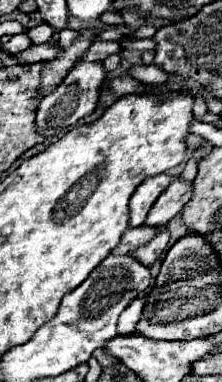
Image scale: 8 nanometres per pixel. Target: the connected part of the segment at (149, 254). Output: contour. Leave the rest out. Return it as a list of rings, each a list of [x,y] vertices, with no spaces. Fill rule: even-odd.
[[[156,227],[156,237],[152,241],[148,241],[148,245],[142,245],[138,251],[134,251],[136,259],[140,259],[140,263],[144,263],[146,267],[150,267],[166,249],[168,239],[170,239],[170,231],[168,227]]]

